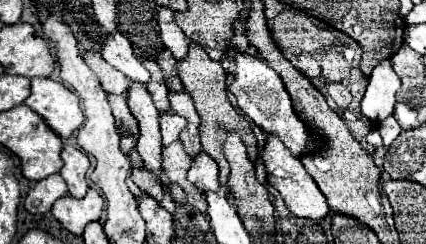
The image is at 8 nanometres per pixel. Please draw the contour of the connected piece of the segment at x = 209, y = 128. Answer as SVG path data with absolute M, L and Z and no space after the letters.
M190 45L190 53L186 57L186 61L178 61L178 75L184 83L184 89L190 93L190 97L194 99L194 105L196 105L196 111L202 119L200 123L200 139L202 139L202 149L218 163L220 167L220 187L226 195L230 195L230 187L228 187L228 175L230 175L230 167L228 167L228 161L224 157L224 143L228 139L230 133L236 133L246 149L248 149L248 157L252 163L256 163L258 159L258 143L256 143L256 135L248 123L248 119L244 119L234 107L232 103L228 101L228 91L226 91L226 73L222 69L222 65L218 61L212 61L206 51L200 47L200 45Z

